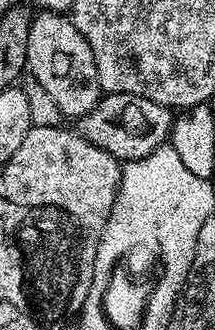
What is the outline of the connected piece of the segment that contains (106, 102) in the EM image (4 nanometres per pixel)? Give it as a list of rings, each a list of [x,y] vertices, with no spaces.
[[[107,93],[99,96],[92,111],[77,118],[76,132],[88,143],[108,151],[119,163],[130,162],[152,155],[157,148],[165,146],[170,140],[170,129],[174,125],[176,113],[167,105],[152,103],[140,95]]]

